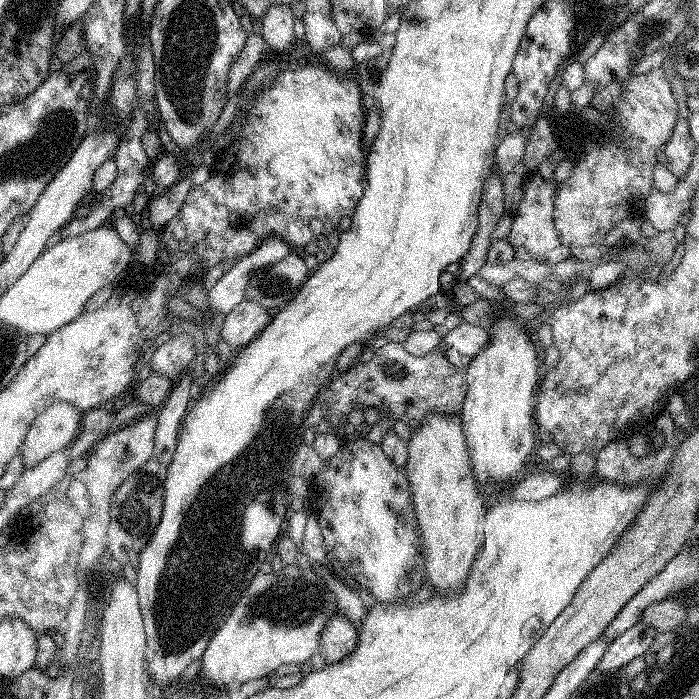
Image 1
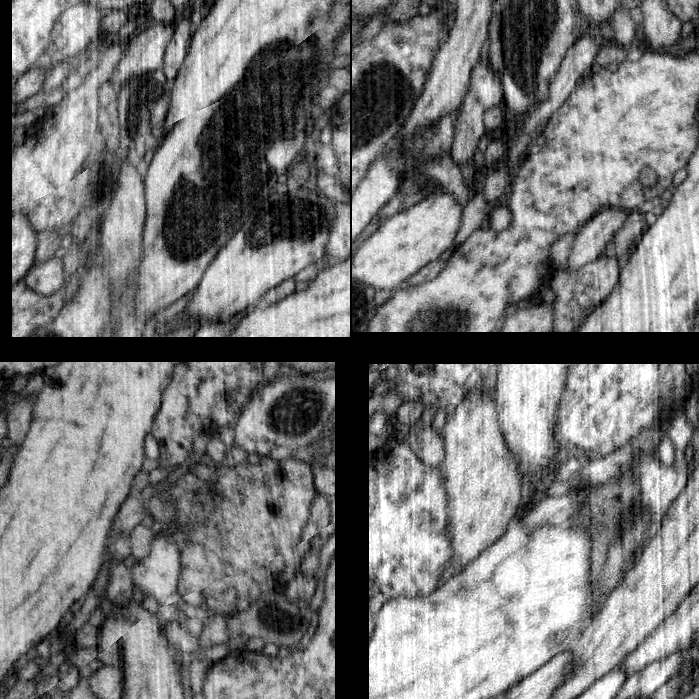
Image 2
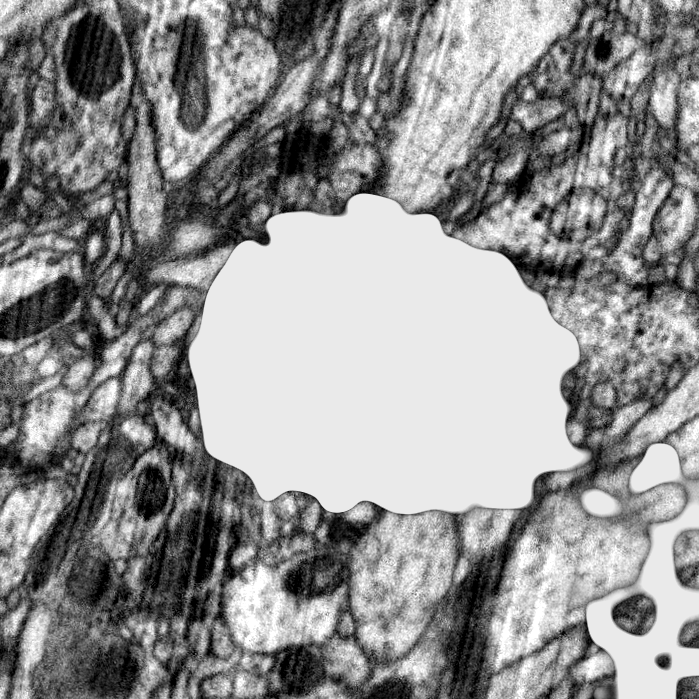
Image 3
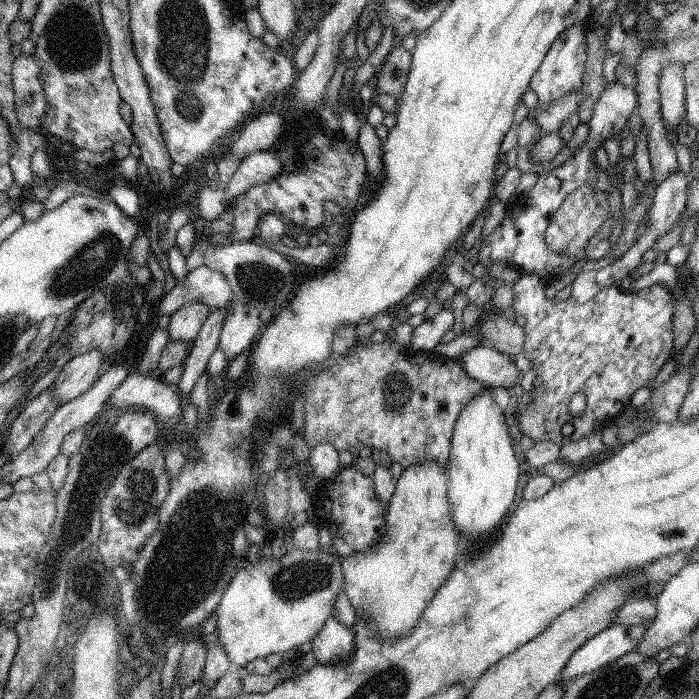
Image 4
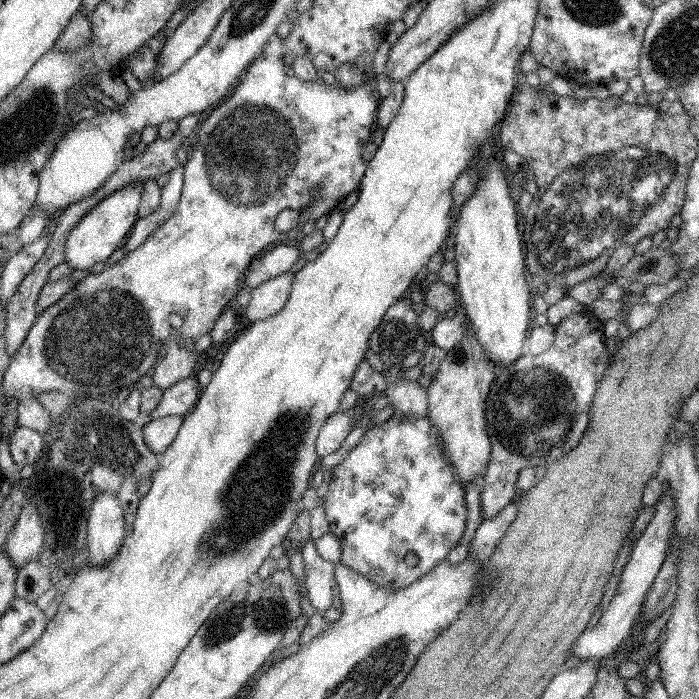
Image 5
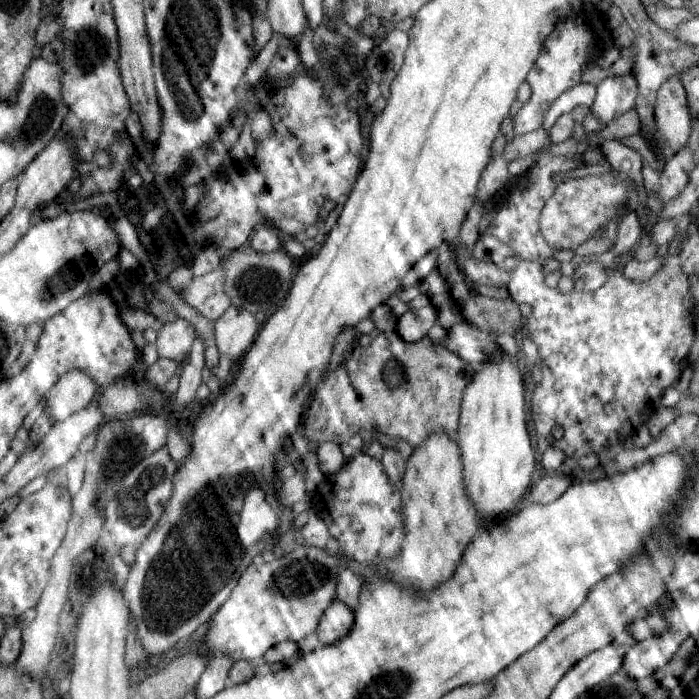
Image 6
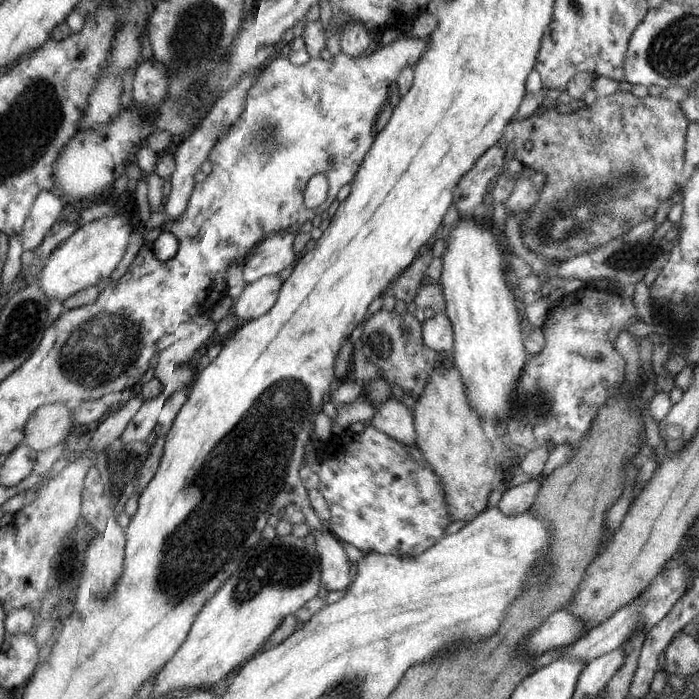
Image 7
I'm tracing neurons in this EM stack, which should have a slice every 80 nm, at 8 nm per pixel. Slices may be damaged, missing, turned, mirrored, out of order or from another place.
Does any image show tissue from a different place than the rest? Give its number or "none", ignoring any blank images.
none

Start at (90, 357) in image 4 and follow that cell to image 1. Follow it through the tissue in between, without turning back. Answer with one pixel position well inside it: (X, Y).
(59, 426)

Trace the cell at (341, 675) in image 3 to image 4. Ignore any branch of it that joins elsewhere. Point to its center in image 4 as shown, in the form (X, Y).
(334, 642)

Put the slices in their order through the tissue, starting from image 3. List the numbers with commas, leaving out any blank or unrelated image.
3, 4, 6, 1, 2, 7, 5

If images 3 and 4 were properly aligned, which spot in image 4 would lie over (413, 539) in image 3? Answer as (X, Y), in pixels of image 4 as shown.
(407, 546)

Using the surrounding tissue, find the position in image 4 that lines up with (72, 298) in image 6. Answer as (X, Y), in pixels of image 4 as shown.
(101, 281)

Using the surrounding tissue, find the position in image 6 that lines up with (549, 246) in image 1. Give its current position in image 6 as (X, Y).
(533, 244)

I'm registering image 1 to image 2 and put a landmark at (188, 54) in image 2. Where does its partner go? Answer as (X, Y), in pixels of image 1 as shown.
(182, 428)

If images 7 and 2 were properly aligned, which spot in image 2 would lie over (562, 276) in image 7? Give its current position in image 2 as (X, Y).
(226, 640)

